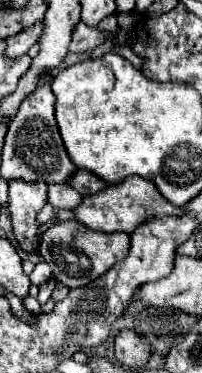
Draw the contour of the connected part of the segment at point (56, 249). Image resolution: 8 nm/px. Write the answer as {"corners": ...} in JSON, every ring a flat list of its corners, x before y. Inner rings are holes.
{"corners":[[61,220,57,224,51,224,41,234,39,254,51,266,57,282,65,284,67,288,79,288,79,286,93,282,95,278,103,276,111,266,121,262,129,252,129,246,131,246,129,242,131,242,131,238,125,232,105,234,105,232,87,228,77,220]]}

